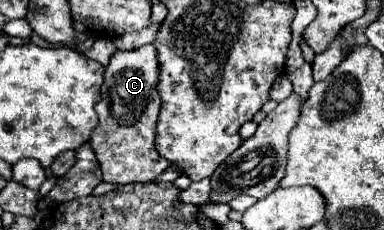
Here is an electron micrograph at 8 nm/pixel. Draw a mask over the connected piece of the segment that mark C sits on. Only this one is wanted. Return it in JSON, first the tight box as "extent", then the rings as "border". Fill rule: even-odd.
{"extent":[90,44,170,184],"border":[[[144,44],[136,50],[116,50],[104,72],[102,100],[96,104],[98,126],[92,132],[90,148],[94,150],[104,182],[130,184],[152,182],[170,162],[156,154],[156,122],[160,116],[162,100],[158,94],[160,62],[154,44]]]}

